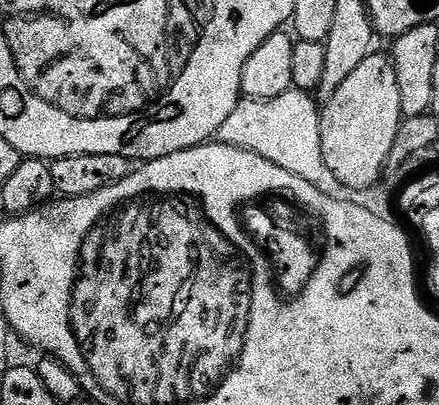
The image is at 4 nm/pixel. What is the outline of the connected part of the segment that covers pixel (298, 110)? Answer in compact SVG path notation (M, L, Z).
M288 90L283 96L271 100L255 100L242 97L238 102L235 112L227 116L227 120L221 125L219 138L222 138L226 147L235 150L246 150L263 160L271 160L271 164L279 164L286 174L299 176L307 180L313 186L318 186L324 194L336 195L342 189L339 180L327 168L327 160L323 160L323 140L321 139L321 112L318 103L313 103L312 97L301 90Z

